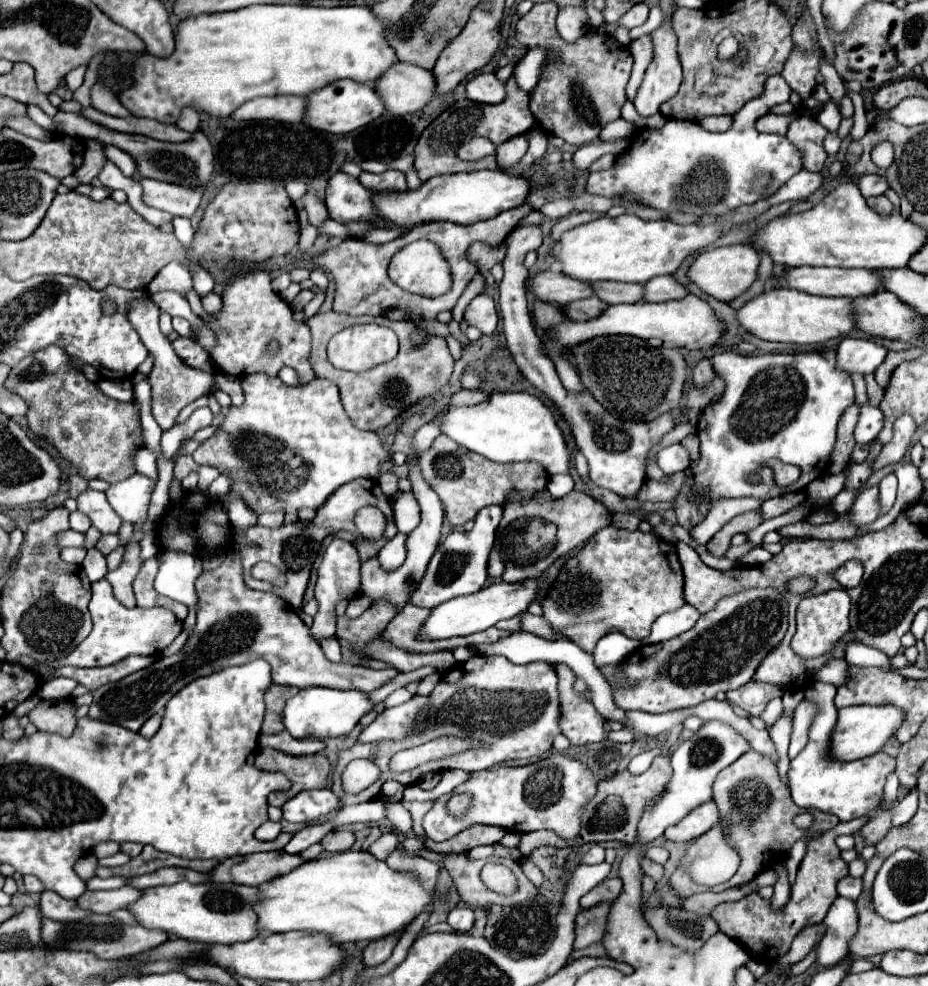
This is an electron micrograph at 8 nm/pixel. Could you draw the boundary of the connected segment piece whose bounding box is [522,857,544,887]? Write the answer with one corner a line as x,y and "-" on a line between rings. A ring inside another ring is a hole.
526,857
526,859
522,859
522,869
524,869
526,877
528,877
536,887
540,887
540,885
544,883
544,875
540,873
540,869
538,869
536,865
532,865
532,863
530,863
530,859
528,859
528,857

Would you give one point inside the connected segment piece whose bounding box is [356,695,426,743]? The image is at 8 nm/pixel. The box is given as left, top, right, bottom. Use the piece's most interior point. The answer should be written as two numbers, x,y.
399,722

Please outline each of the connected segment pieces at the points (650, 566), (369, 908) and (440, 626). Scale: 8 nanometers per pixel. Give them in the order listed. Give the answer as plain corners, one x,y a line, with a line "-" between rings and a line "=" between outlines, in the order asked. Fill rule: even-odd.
614,525
598,529
588,543
570,557
544,599
542,617
562,637
592,653
598,639
618,629
626,637
646,639
652,623
666,611
684,605
682,569
674,543
664,543
654,533
628,531
=
344,851
306,861
282,877
262,883
254,913
260,931
314,931
328,935
334,943
348,943
400,933
436,899
438,893
424,891
412,873
392,871
366,851
=
528,579
528,581
516,583
516,585
506,585
504,581
494,581
492,585
480,589
472,595
462,595
462,597
444,601
430,611
430,615
424,619
422,627
418,629
416,637
420,641
424,641
424,639
436,641
436,639
448,639
448,637
464,637
464,635
472,635
476,631
494,627
498,621
510,619
510,617
526,611
526,607
534,601
536,587
538,587
538,579

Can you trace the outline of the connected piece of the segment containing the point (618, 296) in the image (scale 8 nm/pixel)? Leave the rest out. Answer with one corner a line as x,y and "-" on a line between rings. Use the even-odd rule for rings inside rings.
594,281
594,295
604,303
636,303
642,301
642,285
636,283
620,283
620,281

